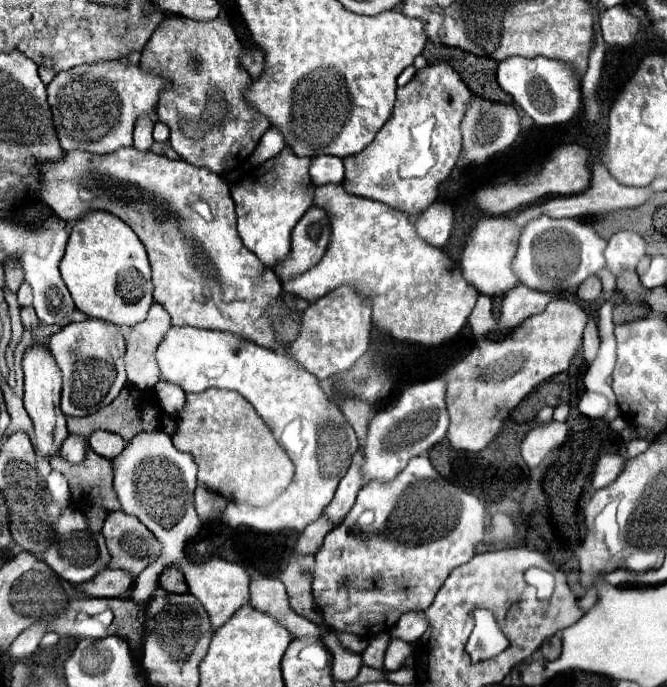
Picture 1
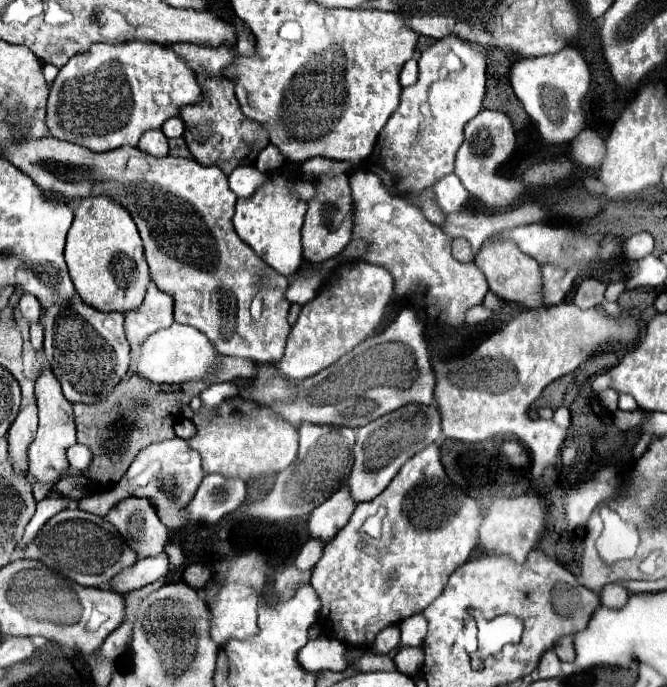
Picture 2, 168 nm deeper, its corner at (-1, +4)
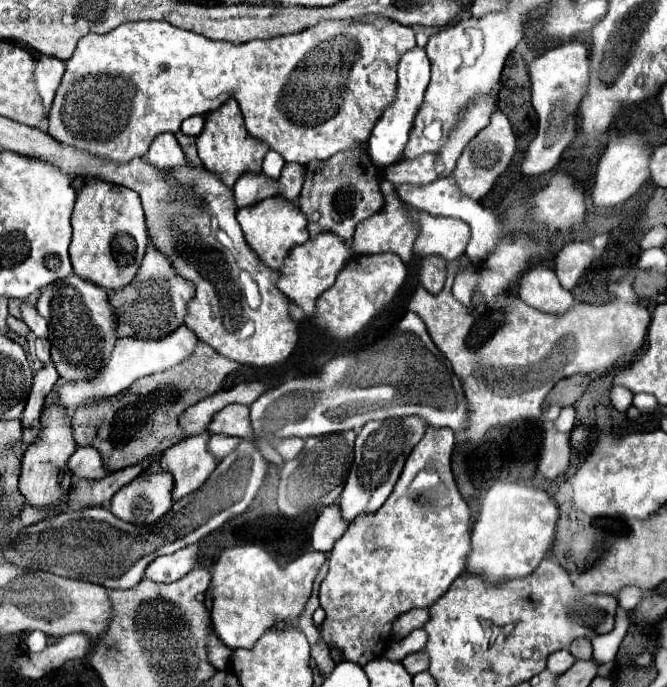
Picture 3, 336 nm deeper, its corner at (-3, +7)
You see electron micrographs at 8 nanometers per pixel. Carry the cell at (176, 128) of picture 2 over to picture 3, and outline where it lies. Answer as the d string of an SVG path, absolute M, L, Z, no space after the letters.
M200 115L188 117L188 119L182 123L182 131L184 131L186 135L198 135L202 129L204 129L204 117L200 117Z

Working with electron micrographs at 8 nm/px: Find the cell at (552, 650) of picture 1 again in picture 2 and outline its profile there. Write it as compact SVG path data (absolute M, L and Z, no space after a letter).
M564 636L554 644L554 652L562 662L574 660L574 646L572 646L572 636Z

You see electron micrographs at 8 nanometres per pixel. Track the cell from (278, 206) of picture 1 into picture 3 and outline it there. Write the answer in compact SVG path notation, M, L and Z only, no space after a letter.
M272 197L266 201L260 201L252 207L244 207L236 213L236 219L244 231L246 243L254 249L254 253L260 257L264 265L270 269L280 269L284 265L284 259L288 251L294 245L300 245L308 241L308 221L304 213L298 209L294 201L286 201L282 197Z

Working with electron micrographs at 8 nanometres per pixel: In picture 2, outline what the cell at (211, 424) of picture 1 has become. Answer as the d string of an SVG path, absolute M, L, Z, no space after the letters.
M244 398L224 400L216 408L202 406L194 414L192 424L196 426L196 436L192 436L188 444L202 456L202 468L206 474L222 474L230 478L242 476L242 480L250 482L282 472L298 454L296 428L286 424L286 420L280 420L280 416L268 406Z

